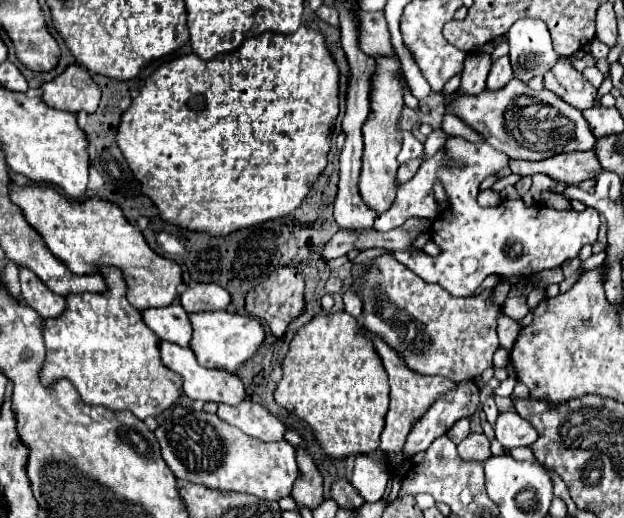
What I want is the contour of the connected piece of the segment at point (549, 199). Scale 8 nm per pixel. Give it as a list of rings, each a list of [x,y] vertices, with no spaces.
[[[554,190],[542,192],[542,204],[550,206],[550,208],[554,208],[554,210],[572,210],[572,204],[570,204],[562,194],[558,194],[558,192],[554,192]]]

